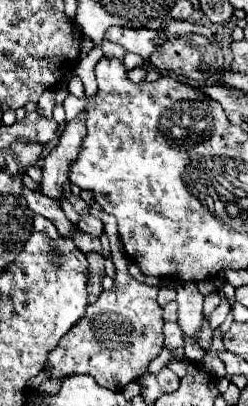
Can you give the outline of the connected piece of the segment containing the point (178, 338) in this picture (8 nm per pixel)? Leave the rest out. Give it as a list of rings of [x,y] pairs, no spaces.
[[[165,322],[165,348],[177,350],[177,358],[185,360],[183,358],[183,334],[175,322]]]

